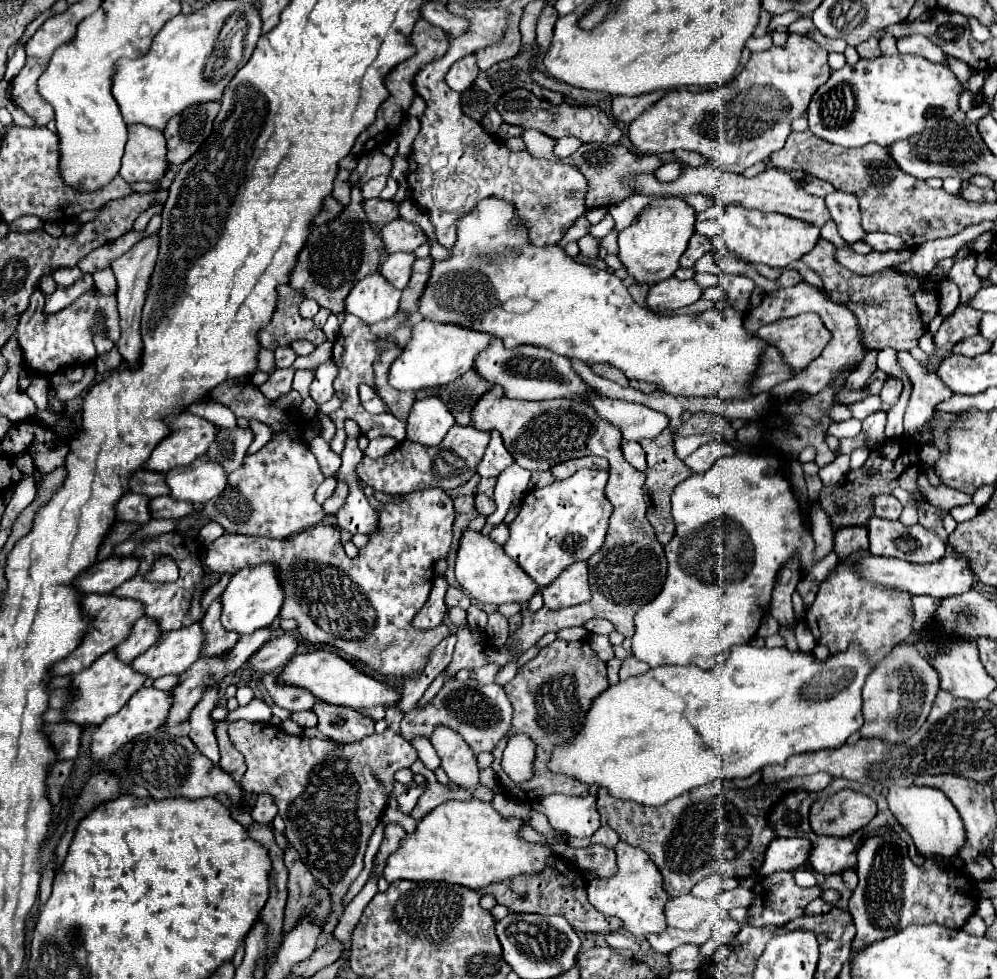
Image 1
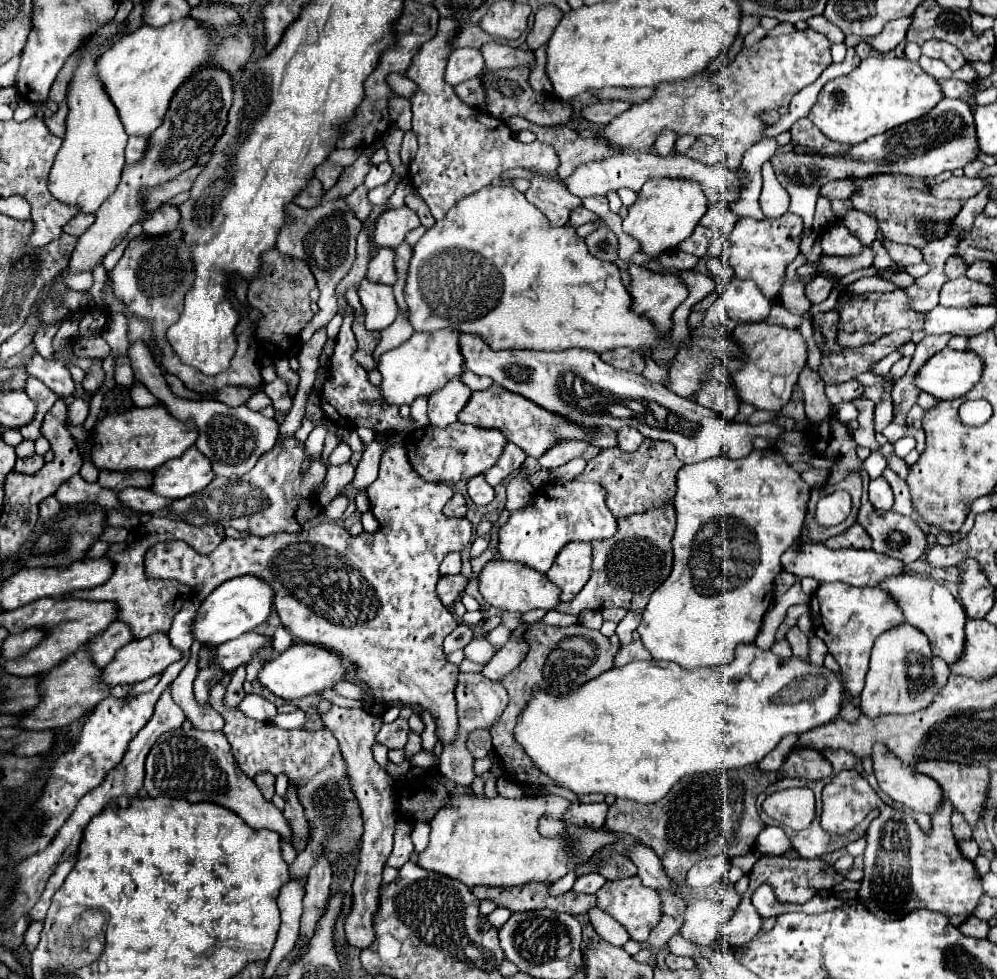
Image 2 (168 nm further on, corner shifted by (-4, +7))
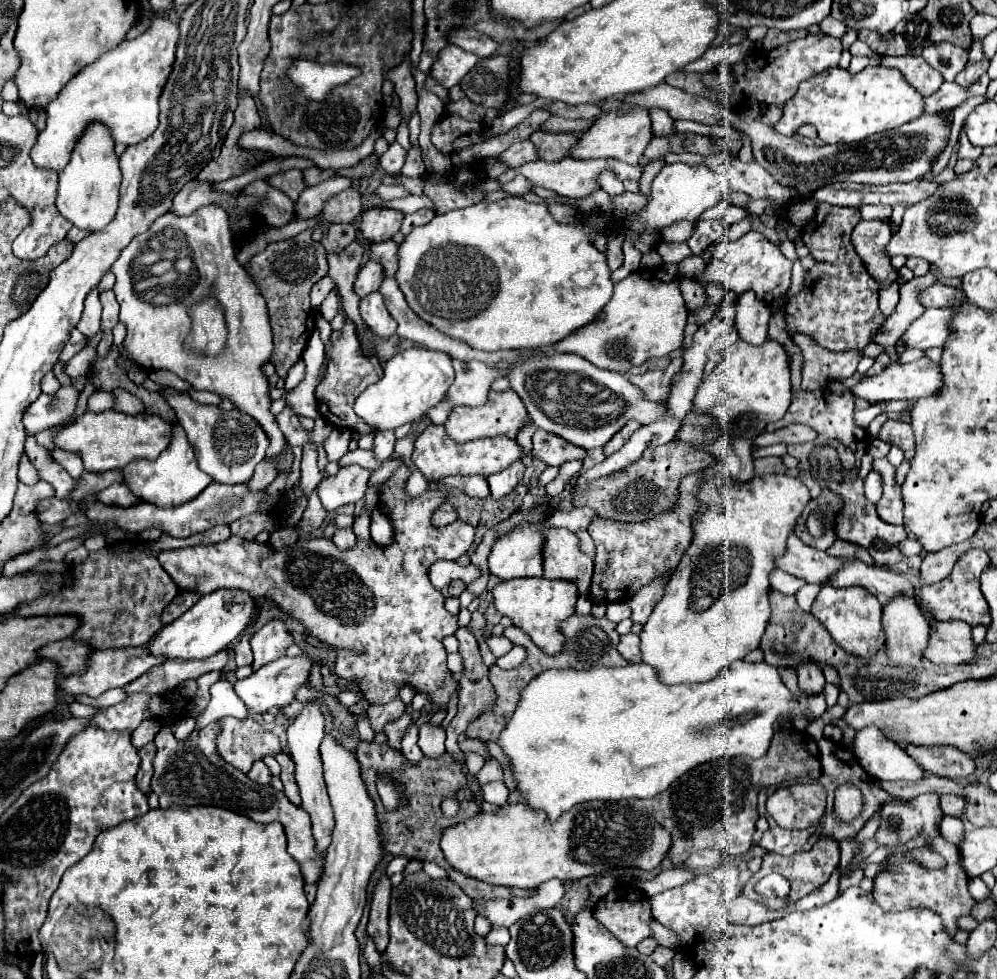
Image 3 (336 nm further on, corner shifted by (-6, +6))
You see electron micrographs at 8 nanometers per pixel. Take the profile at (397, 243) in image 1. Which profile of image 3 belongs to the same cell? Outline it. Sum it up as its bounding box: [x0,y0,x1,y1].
[360,208,404,242]

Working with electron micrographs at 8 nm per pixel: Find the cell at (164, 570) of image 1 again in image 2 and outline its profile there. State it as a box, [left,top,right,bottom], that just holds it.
[146,443,472,745]

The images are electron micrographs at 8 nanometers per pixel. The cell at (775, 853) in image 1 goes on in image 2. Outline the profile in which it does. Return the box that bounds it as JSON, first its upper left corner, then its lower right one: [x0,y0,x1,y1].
[756,825,790,855]

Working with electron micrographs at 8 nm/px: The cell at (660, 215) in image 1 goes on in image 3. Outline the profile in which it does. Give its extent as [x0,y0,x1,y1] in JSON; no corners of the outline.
[626,162,720,234]

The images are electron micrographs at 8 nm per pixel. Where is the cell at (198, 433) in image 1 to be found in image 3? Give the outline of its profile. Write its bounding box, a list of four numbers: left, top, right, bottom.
[54,410,172,472]

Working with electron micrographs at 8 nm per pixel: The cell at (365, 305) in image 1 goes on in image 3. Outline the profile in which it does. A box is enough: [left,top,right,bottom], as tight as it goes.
[360,292,398,338]

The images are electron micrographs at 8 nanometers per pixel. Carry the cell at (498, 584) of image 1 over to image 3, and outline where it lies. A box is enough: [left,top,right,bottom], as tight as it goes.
[492,578,578,654]

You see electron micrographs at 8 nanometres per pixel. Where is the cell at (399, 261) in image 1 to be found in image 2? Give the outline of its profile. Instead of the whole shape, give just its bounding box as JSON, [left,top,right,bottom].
[366,249,396,285]

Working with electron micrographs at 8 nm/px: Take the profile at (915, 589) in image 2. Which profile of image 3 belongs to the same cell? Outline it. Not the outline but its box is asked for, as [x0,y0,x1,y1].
[828,560,936,624]

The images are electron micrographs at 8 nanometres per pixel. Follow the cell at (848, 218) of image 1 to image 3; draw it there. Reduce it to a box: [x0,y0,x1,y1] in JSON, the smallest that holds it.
[852,220,896,286]

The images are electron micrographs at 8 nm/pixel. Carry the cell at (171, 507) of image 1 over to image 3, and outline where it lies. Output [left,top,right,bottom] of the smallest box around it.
[98,484,142,508]

